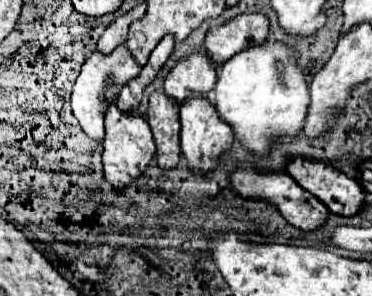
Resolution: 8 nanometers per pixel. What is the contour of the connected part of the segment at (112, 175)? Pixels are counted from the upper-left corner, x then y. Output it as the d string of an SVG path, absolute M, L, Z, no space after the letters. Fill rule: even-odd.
M113 104L105 116L105 140L103 140L105 180L111 182L115 190L125 190L135 182L135 178L141 178L153 156L155 156L155 142L147 122L139 114L119 112L117 104Z

